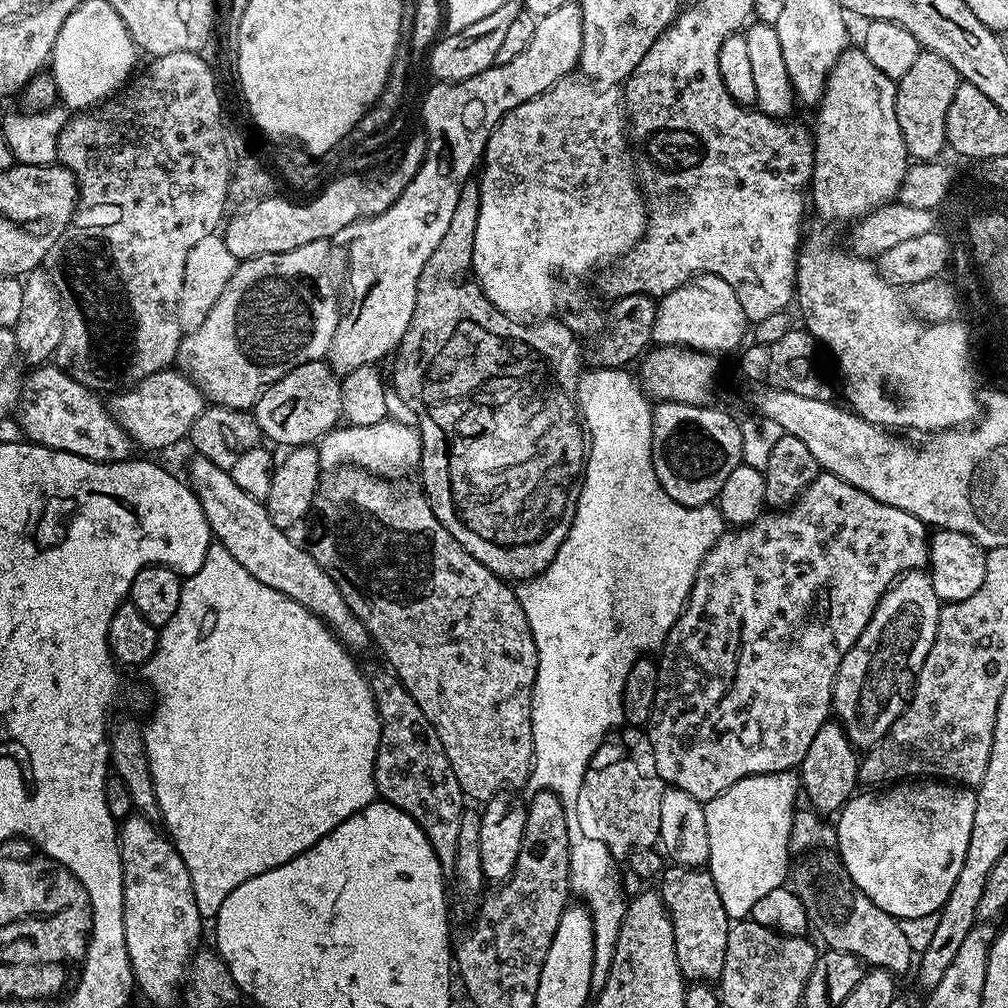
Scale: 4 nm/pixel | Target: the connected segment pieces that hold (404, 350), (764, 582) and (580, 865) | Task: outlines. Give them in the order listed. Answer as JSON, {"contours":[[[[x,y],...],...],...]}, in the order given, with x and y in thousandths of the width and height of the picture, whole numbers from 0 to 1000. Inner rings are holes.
{"contours":[[[[466,178],[460,182],[454,192],[454,204],[450,204],[450,216],[446,216],[442,236],[438,236],[435,248],[431,248],[431,252],[423,260],[420,275],[416,277],[417,291],[409,313],[410,324],[403,327],[395,346],[395,354],[397,353],[399,359],[391,383],[389,382],[390,388],[393,387],[399,397],[405,396],[407,389],[413,389],[420,416],[425,418],[429,415],[429,409],[424,409],[425,373],[429,373],[429,361],[433,361],[433,353],[440,349],[440,341],[444,341],[444,333],[448,333],[448,325],[452,325],[456,313],[476,310],[477,298],[482,295],[472,277],[469,264],[469,238],[470,230],[474,228],[475,207],[476,184],[471,178]],[[416,323],[423,327],[433,324],[434,333],[425,333],[420,337],[419,334],[413,333],[413,325]]],[[[814,467],[785,502],[777,506],[763,507],[761,510],[763,512],[754,510],[746,519],[711,532],[709,540],[694,559],[683,598],[672,613],[670,623],[664,625],[658,644],[654,648],[655,680],[641,719],[641,729],[649,744],[649,760],[653,760],[653,768],[662,781],[681,784],[685,792],[695,796],[712,792],[716,784],[724,784],[724,780],[728,780],[728,776],[736,772],[744,772],[748,768],[793,763],[796,752],[800,752],[800,744],[804,744],[804,736],[808,736],[808,728],[812,728],[816,718],[822,717],[825,706],[825,678],[829,675],[829,666],[832,665],[837,650],[845,644],[847,637],[863,617],[869,598],[885,582],[890,572],[899,567],[916,564],[922,559],[923,528],[912,514],[904,512],[899,506],[891,506],[887,502],[871,498],[863,490],[832,476],[823,468]],[[675,655],[679,659],[688,659],[696,674],[715,675],[716,678],[722,679],[722,684],[714,690],[714,698],[687,699],[686,681],[679,679],[675,683]]],[[[567,815],[563,818],[565,831],[565,871],[563,876],[566,884],[571,885],[574,892],[587,908],[587,922],[589,923],[589,954],[587,955],[587,979],[598,980],[601,970],[605,966],[605,958],[609,950],[609,942],[613,935],[613,923],[617,919],[617,911],[621,900],[621,888],[615,878],[615,865],[611,862],[612,850],[597,839],[589,831],[585,831],[575,822],[574,817]]]]}

